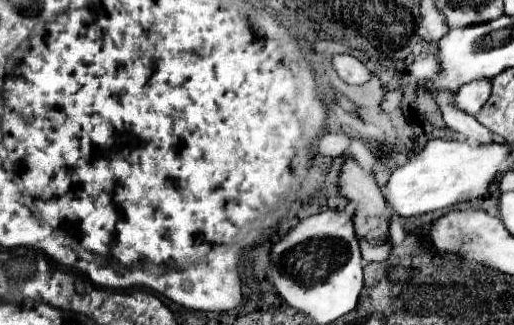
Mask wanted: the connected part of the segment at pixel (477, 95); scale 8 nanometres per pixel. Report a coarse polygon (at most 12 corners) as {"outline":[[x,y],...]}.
{"outline":[[490,78],[458,90],[456,106],[476,116],[492,94]]}

